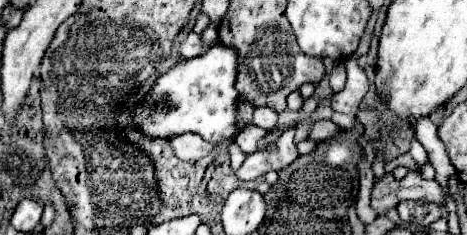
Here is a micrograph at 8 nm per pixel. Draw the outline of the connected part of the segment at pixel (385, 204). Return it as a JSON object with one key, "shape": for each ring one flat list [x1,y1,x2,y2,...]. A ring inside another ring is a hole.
{"shape":[[408,172,402,180,396,180,392,174,386,174,372,188,370,206,376,214,384,216,388,210,396,208,402,200,428,200,438,206,444,206,444,190,438,182,424,180,420,172]]}

